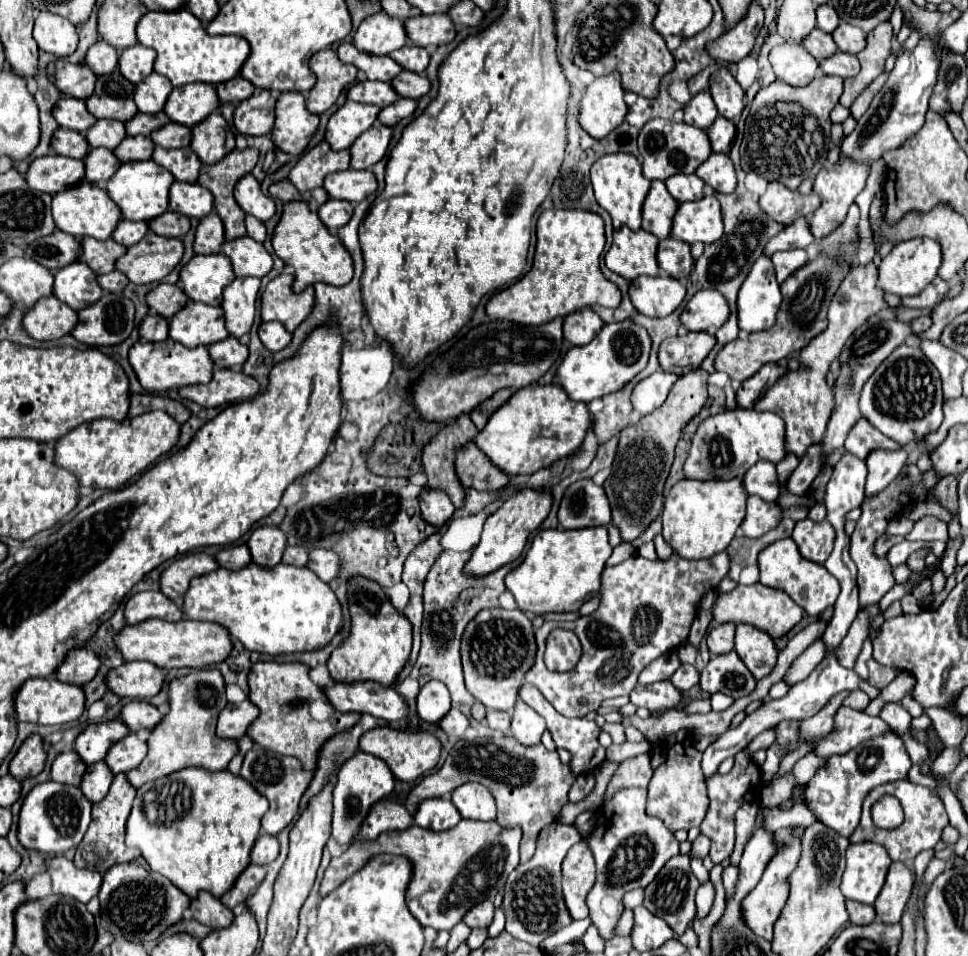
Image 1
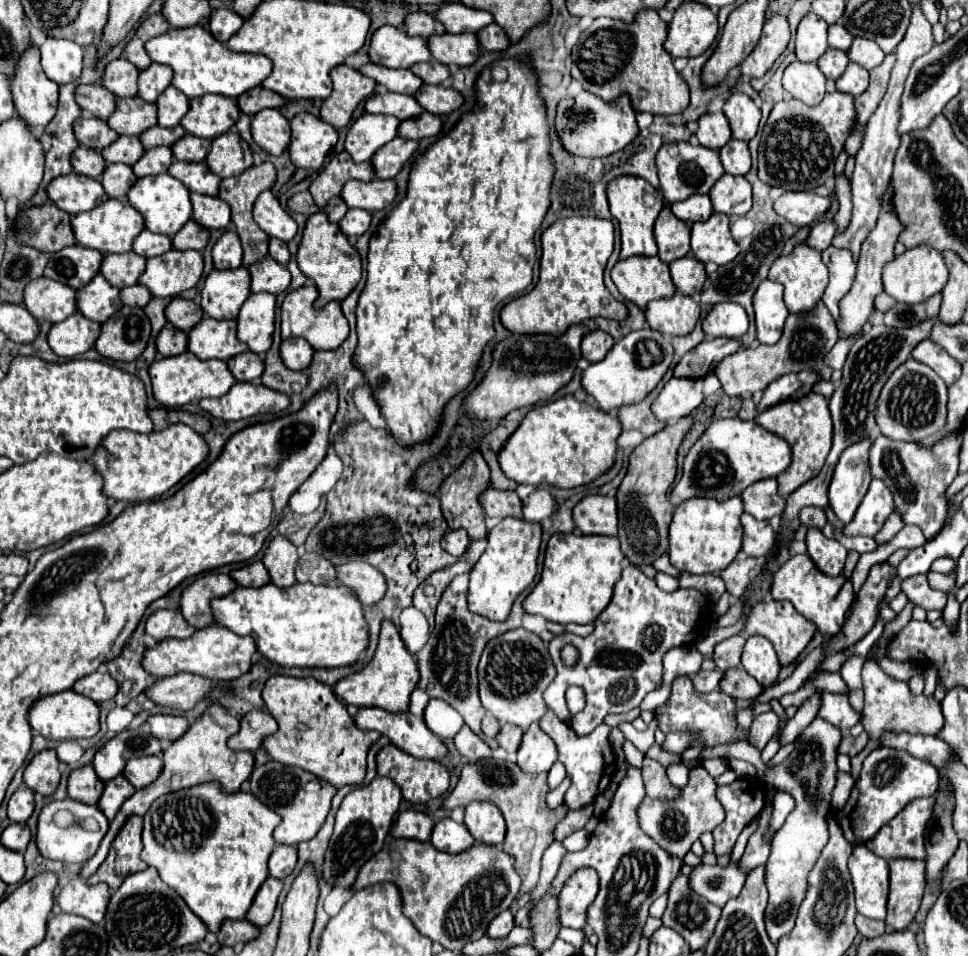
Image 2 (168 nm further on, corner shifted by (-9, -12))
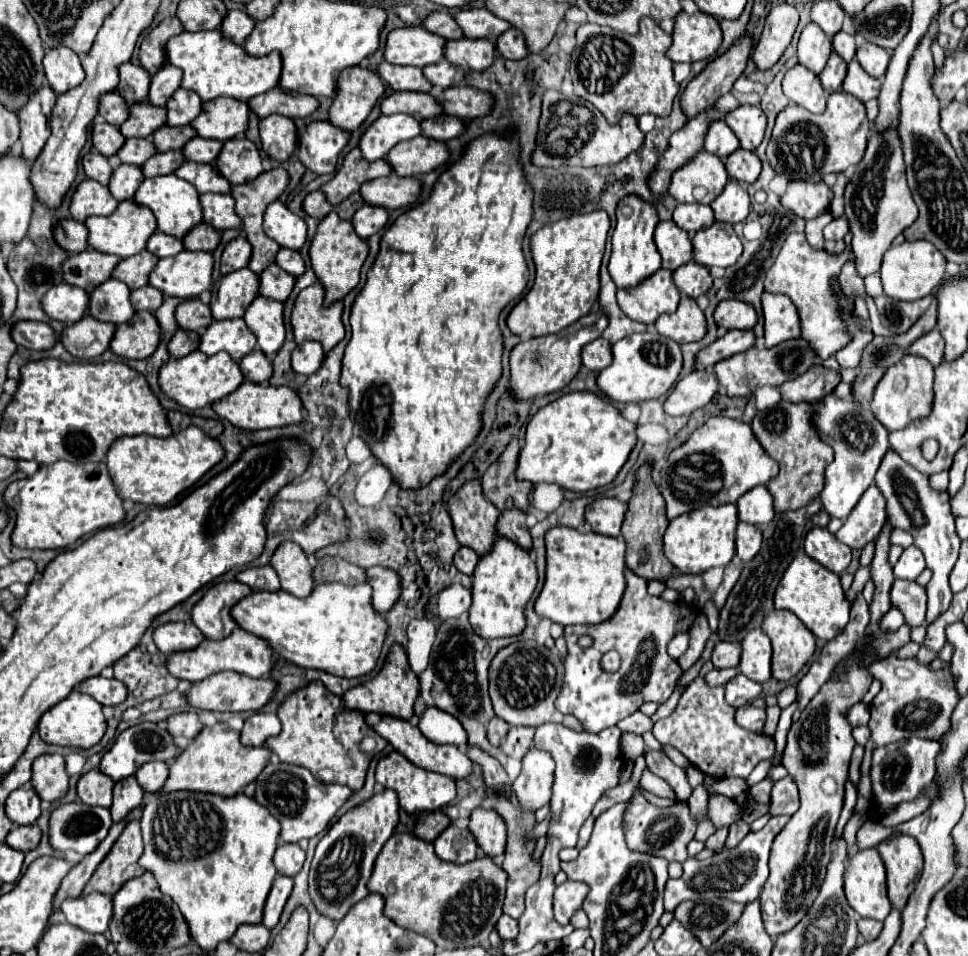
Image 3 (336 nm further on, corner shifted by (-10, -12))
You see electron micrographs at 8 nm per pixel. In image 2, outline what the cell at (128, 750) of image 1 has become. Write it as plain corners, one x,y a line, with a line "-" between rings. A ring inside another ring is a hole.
153,755
153,757
137,757
137,759
131,759
127,763
123,775
129,779
129,783
135,789
143,789
161,775
161,769
163,769
163,761
157,755

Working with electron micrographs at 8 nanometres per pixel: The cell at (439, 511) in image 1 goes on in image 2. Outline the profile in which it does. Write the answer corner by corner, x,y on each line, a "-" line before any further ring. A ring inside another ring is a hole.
465,529
447,531
447,535
441,539
441,543
443,543
443,549
449,555
453,555
453,557
459,559
467,551
467,547
469,547
469,535
467,535

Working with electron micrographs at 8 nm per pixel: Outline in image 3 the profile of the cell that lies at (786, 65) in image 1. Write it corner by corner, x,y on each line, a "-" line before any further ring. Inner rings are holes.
800,63
786,71
782,89
792,103
808,109
810,113
822,113
826,109
826,93
820,85
818,75

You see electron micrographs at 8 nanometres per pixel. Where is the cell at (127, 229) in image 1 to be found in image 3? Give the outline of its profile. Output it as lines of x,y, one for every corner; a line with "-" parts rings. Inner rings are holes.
154,231
146,243
146,249
156,257
172,257
178,255
184,247
182,247
182,239
166,235
162,231

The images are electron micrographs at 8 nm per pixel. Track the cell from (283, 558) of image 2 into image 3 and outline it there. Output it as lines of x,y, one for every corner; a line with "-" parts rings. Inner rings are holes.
292,541
280,543
270,559
270,565
278,573
280,585
284,591
288,591
296,597
306,597
312,591
312,587
314,587
314,581
310,577
312,567
310,567
304,551
300,547
296,547
296,543
292,543

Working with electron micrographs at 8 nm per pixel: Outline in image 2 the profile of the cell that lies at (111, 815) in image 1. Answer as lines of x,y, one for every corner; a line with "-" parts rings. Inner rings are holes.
141,817
127,819
123,829
115,837
111,851
109,851
107,859
103,861
103,867
99,867
99,871
91,879
87,879
89,885
107,883
107,887
111,891
115,891
125,881
125,877
147,867
139,857
141,849
143,849
141,829
143,829

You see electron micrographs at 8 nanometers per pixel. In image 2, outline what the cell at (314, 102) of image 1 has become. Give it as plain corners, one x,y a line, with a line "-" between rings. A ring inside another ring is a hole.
339,65
331,71
333,93
323,101
321,119
333,127
345,127
361,101
373,95
375,81
361,75
357,69

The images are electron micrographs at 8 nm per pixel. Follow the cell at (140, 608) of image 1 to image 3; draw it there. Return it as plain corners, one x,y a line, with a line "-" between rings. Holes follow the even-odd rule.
170,621
164,625
158,625
152,633
156,647
164,653
170,655
174,651
186,651
186,649
194,649
202,643
204,635
200,633
200,629
190,623
190,621

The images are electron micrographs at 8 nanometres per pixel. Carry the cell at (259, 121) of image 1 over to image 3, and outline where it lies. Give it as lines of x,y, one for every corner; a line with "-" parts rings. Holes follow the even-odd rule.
268,115
260,121
260,141
262,149
278,161
284,161
292,155
298,145
296,125
290,117

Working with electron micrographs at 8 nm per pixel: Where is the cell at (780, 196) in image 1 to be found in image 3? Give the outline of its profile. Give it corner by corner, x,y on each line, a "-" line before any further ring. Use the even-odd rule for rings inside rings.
790,183
782,195
782,205
802,219
822,215
832,201
832,189
826,183

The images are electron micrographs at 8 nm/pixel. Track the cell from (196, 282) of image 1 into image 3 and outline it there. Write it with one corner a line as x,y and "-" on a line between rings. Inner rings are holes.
238,269
222,275
214,283
210,311
212,319
234,319
242,317
248,303
258,295
258,275
250,269

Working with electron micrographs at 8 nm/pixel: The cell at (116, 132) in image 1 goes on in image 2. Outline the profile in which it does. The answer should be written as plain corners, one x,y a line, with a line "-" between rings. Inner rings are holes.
127,135
119,137
115,143
111,143
107,149
101,151
107,163
125,163
125,165
135,165
143,153
145,147
141,145
139,137
127,137

